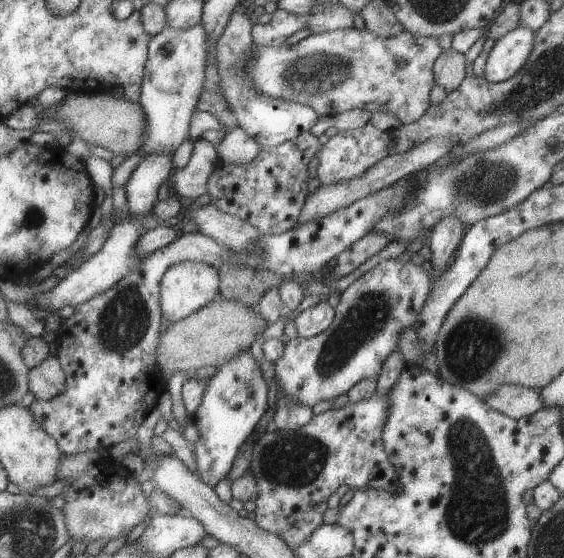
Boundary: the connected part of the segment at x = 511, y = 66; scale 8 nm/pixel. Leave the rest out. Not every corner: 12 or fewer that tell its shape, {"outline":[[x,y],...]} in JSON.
{"outline":[[518,25],[495,40],[483,79],[516,74],[534,46],[534,31]]}

